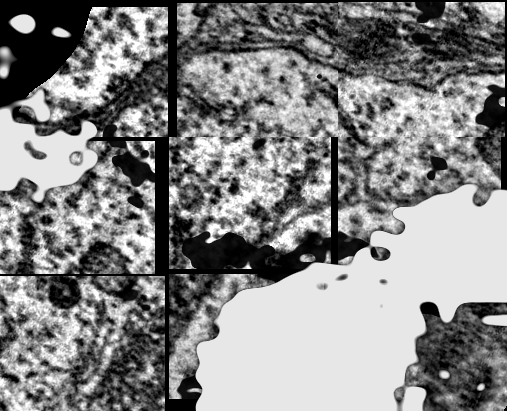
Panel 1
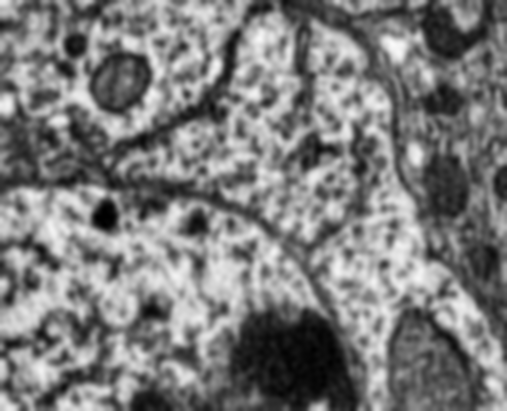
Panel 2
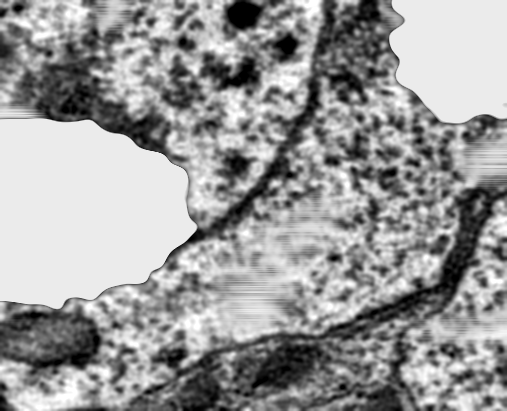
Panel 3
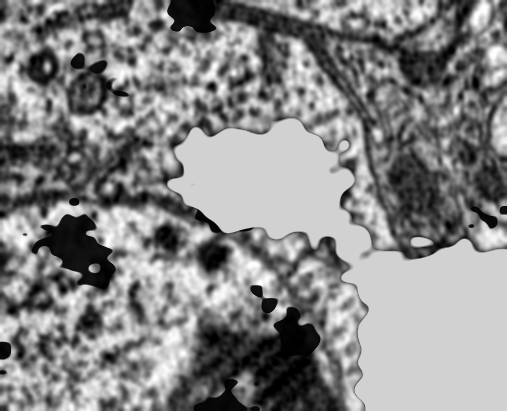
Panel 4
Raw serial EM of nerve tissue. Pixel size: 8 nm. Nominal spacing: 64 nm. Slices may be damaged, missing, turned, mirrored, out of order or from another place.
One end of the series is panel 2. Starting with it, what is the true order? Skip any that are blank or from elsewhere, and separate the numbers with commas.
2, 1, 4, 3

